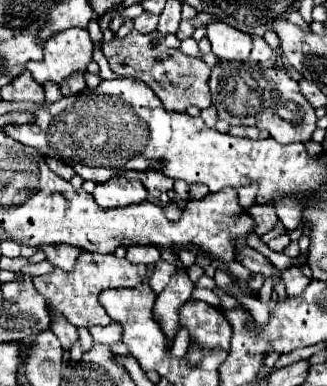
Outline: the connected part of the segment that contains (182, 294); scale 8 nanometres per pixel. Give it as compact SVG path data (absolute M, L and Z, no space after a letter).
M177 269L169 285L157 297L153 315L159 327L163 327L165 337L175 337L175 333L179 331L179 309L183 303L191 299L191 291L193 291L193 283L189 281L185 269Z

